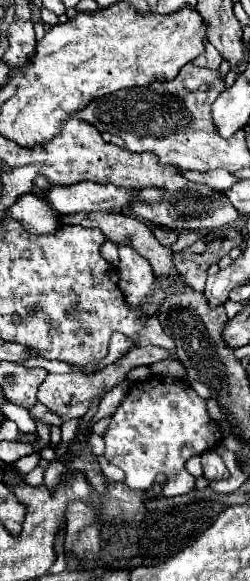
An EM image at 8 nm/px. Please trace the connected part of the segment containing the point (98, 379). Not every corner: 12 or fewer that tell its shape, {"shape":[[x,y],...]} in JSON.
{"shape":[[133,348],[95,374],[47,374],[39,402],[79,418],[129,370],[165,360],[163,348]]}

